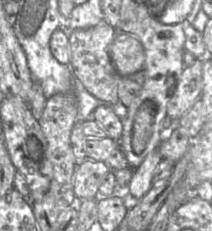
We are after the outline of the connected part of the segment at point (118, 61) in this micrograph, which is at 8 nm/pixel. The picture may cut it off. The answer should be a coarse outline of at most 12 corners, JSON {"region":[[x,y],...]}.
{"region":[[118,30],[110,47],[121,76],[144,68],[145,52],[133,34]]}

